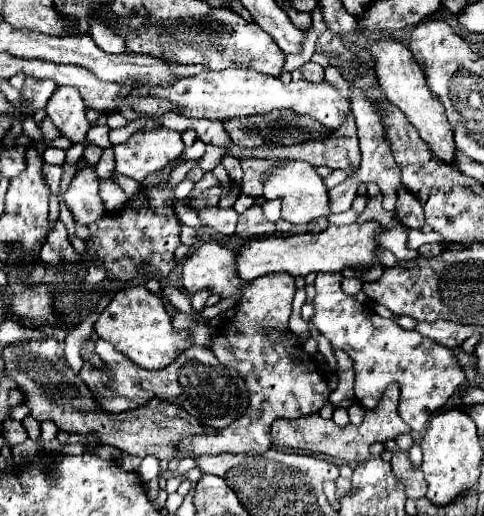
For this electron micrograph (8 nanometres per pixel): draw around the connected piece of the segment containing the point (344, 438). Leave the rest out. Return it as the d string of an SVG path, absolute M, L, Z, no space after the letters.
M391 383L387 387L387 391L383 393L379 405L371 411L365 411L365 419L361 425L345 425L345 427L337 427L331 419L323 419L321 415L307 415L301 419L277 419L271 427L271 435L273 435L273 445L277 449L307 449L313 453L323 453L323 455L331 455L337 457L349 465L359 465L363 461L367 461L369 457L369 445L373 443L385 443L389 439L395 439L401 433L411 433L411 427L399 417L399 385Z

